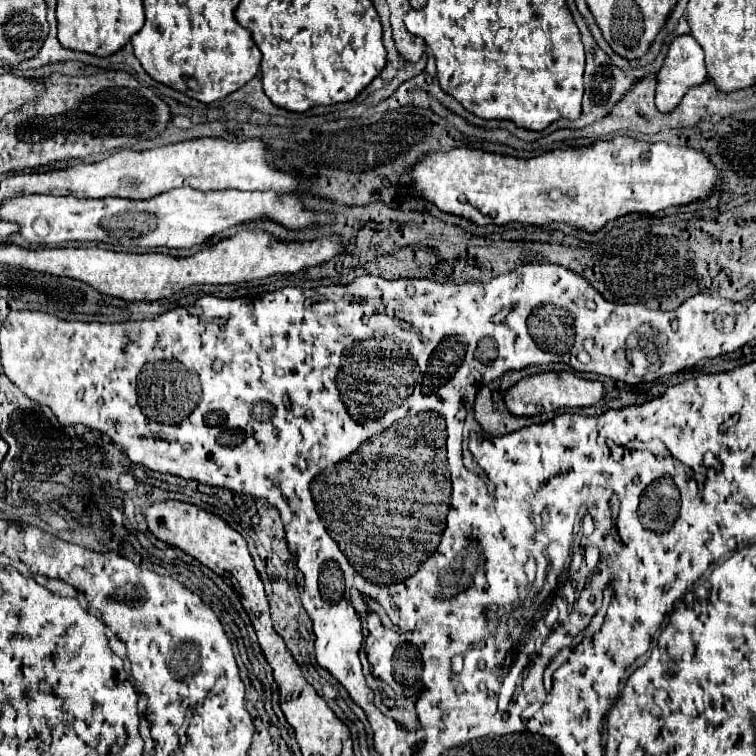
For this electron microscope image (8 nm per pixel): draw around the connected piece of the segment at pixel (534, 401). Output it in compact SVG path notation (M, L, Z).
M540 372L540 374L526 376L514 386L510 386L504 392L504 404L516 416L536 416L536 414L554 412L558 408L594 406L602 398L602 394L604 394L602 382L598 380L584 380L570 372Z

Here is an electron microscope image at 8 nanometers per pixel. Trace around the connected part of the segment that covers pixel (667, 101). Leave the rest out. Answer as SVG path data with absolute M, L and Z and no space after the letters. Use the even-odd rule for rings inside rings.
M684 34L684 36L674 38L670 42L666 60L656 76L656 80L658 80L658 84L656 84L656 108L660 112L670 112L672 106L678 106L680 98L686 94L688 88L706 82L706 78L708 76L706 76L706 66L704 66L704 52L702 52L700 44L694 40L694 36Z

